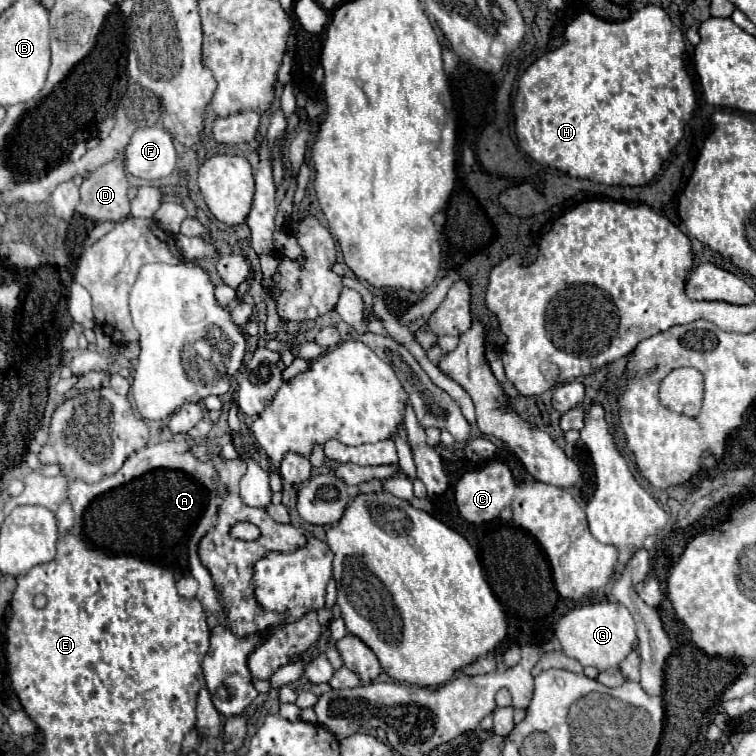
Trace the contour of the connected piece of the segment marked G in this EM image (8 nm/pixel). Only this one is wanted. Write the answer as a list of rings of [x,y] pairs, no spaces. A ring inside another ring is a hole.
[[[593,603],[565,613],[555,625],[555,637],[567,657],[577,659],[581,665],[593,665],[607,671],[611,667],[619,667],[619,663],[629,655],[637,641],[637,629],[631,613],[621,603]]]

